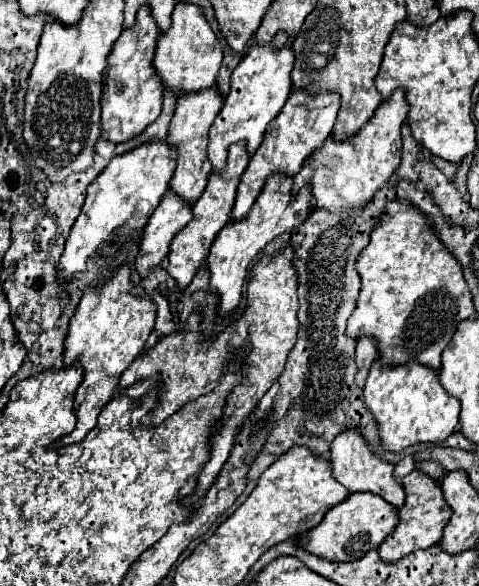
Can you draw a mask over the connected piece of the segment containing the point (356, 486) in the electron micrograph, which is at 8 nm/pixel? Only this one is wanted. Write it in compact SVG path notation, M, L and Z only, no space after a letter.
M346 428L344 432L340 432L336 436L336 440L332 442L330 448L330 464L334 470L334 478L346 486L350 492L374 492L378 496L382 496L386 502L390 502L392 506L400 508L404 504L404 488L402 482L394 478L394 464L382 460L380 456L376 456L368 442L364 440L364 436L360 434L358 428Z

